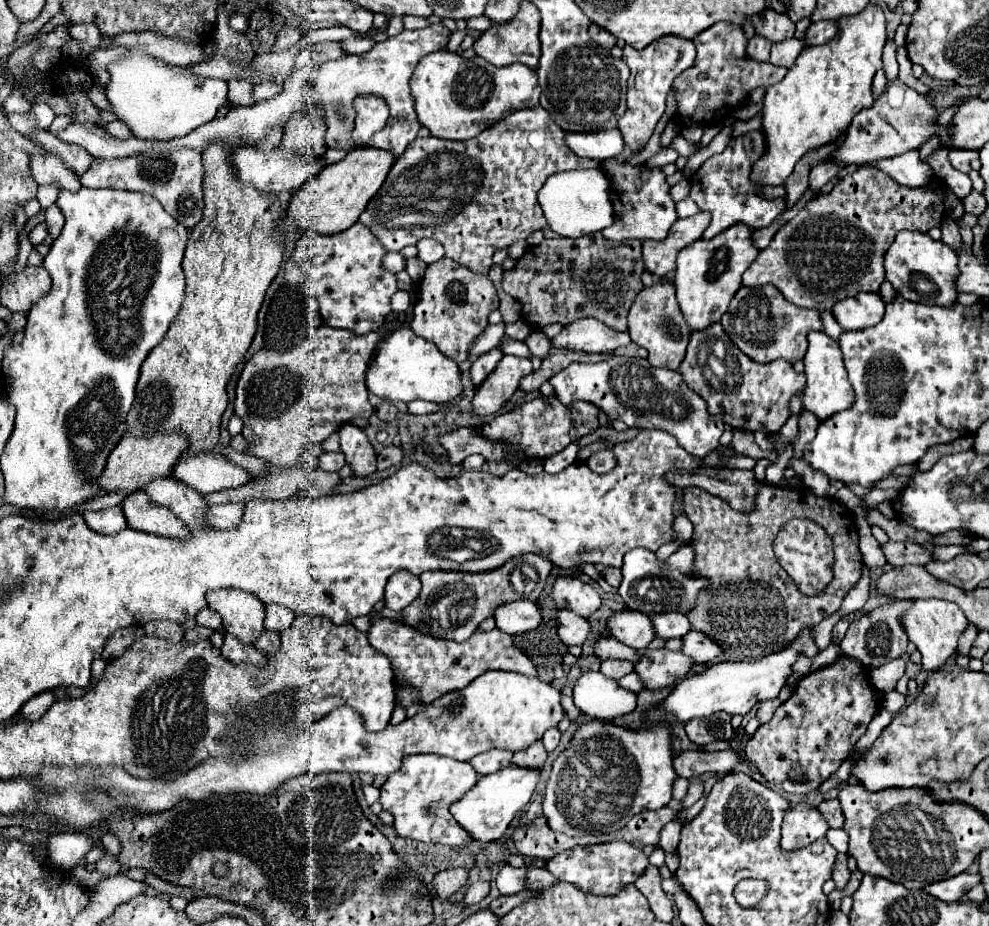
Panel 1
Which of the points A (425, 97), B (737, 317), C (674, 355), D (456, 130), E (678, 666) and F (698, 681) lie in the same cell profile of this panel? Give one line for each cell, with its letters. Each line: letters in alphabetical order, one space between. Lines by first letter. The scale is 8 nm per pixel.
A D
B
C
E
F

